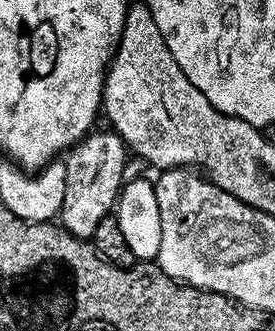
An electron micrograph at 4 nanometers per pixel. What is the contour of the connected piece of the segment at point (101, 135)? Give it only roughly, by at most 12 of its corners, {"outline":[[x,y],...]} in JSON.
{"outline":[[85,135],[64,155],[59,222],[92,239],[126,181],[125,141]]}

